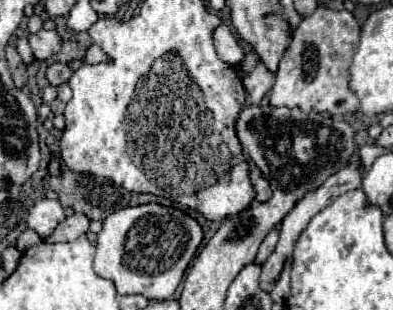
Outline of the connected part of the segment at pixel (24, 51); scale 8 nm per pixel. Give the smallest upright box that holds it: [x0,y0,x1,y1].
[17,38,35,64]

